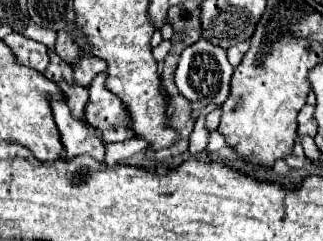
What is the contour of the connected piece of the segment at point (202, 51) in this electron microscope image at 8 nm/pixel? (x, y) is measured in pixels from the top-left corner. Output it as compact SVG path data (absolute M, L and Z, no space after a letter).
M201 38L183 50L175 70L175 84L189 102L197 102L201 106L209 106L209 104L221 106L229 96L231 74L233 74L233 66L227 60L227 52Z

